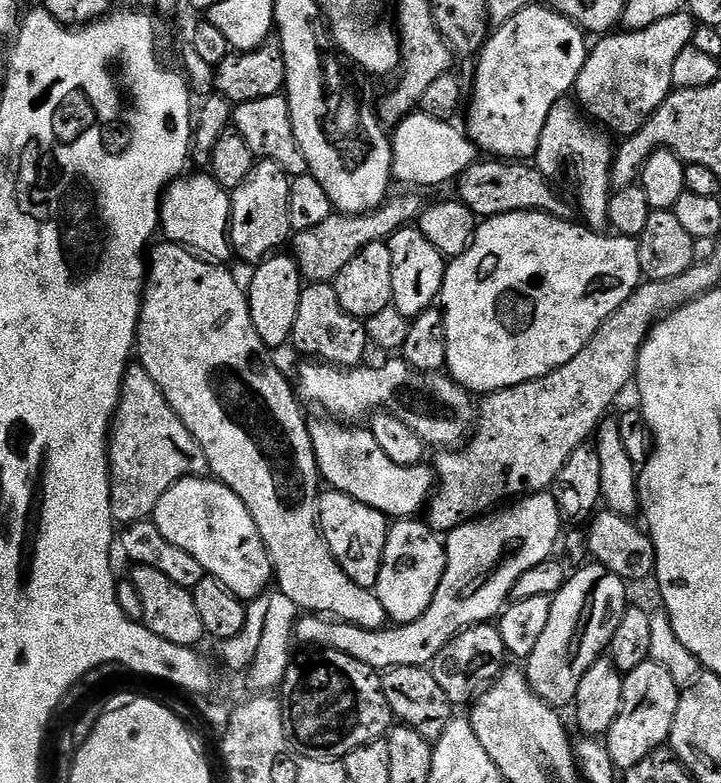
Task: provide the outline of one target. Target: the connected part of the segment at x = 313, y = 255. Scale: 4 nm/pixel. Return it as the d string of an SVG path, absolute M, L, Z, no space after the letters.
M396 196L384 201L374 212L359 214L333 214L319 226L310 226L310 230L296 232L294 255L300 261L301 271L312 282L332 282L340 271L370 242L387 241L399 228L409 227L419 221L426 207L426 200L420 196Z

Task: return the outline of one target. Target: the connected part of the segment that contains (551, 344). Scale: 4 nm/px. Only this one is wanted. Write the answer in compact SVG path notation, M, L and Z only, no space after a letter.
M511 212L510 214L502 214L501 216L489 216L476 229L476 236L472 240L471 246L467 248L461 256L455 257L448 265L448 272L444 275L444 290L442 293L442 306L445 313L445 328L448 334L448 363L447 371L464 385L465 388L476 394L491 394L493 392L501 392L504 388L513 388L519 384L530 382L534 378L542 378L546 374L550 374L554 370L558 370L562 366L566 366L566 362L570 362L570 358L574 358L574 354L578 354L586 345L594 338L594 334L606 322L606 318L610 318L610 314L614 314L614 310L618 310L618 306L622 306L622 302L626 302L626 298L630 298L630 294L634 294L634 290L639 288L644 276L644 267L642 266L642 258L640 257L639 239L631 236L622 236L619 234L601 234L592 231L591 228L583 223L571 224L568 220L560 220L559 215L550 212Z

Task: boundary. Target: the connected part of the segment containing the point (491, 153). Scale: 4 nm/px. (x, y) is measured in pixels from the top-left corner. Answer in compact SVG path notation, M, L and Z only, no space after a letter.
M533 2L526 10L518 10L514 18L499 25L484 46L478 68L476 94L471 95L466 131L481 153L492 158L517 162L535 157L546 127L547 118L555 104L575 89L576 79L582 72L590 53L590 36L576 21L564 16L544 2Z

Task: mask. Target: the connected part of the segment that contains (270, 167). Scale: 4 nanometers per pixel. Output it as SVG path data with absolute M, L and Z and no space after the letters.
M261 159L252 173L231 193L230 239L242 259L252 260L251 262L266 260L279 249L276 247L287 238L288 232L290 236L293 231L290 216L293 181L283 165L273 160Z

